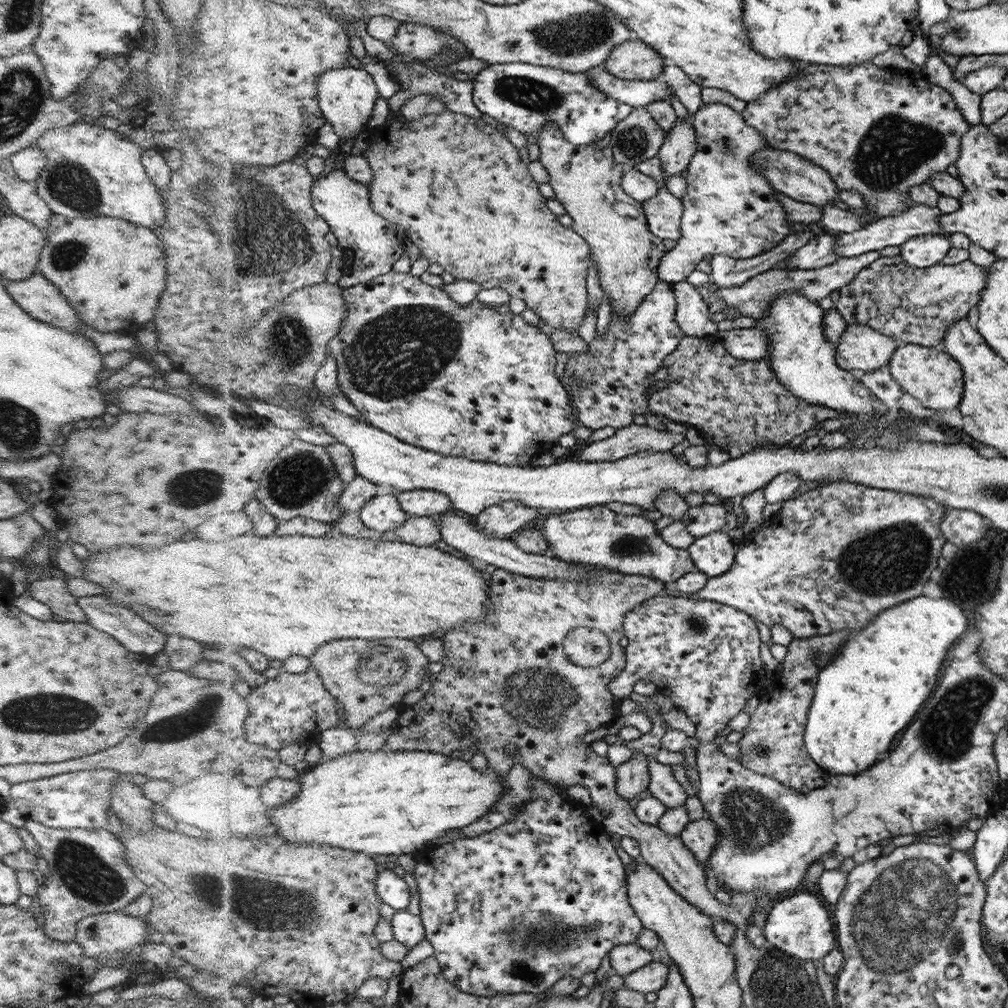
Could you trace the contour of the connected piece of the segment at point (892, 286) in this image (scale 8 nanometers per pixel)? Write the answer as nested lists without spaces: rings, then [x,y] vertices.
[[[876,255],[876,260],[866,266],[853,282],[843,286],[836,302],[836,311],[848,324],[865,324],[893,338],[898,346],[908,343],[920,346],[935,346],[944,340],[946,329],[958,319],[968,317],[971,310],[978,308],[982,300],[982,289],[988,282],[988,268],[974,265],[970,260],[956,265],[935,265],[926,269],[910,267],[897,255],[893,258]]]

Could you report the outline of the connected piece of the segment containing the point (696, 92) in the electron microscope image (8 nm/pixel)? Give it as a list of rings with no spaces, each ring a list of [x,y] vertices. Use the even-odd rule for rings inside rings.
[[[666,62],[660,78],[673,90],[673,94],[690,114],[693,115],[700,108],[703,103],[700,92],[702,87],[696,84],[681,68]]]

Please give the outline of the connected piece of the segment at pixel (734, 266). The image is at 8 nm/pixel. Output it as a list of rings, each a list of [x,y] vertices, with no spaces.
[[[793,232],[780,245],[754,258],[734,259],[718,255],[713,258],[711,283],[720,288],[742,286],[758,274],[776,268],[776,264],[790,258],[797,249],[815,238],[812,232]]]

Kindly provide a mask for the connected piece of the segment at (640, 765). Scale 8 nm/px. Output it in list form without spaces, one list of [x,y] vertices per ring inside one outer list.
[[[634,751],[632,758],[616,763],[616,790],[621,797],[630,800],[634,796],[642,795],[649,788],[650,774],[648,774],[648,758],[662,760],[660,752],[655,754],[655,756],[649,757],[642,752]]]

